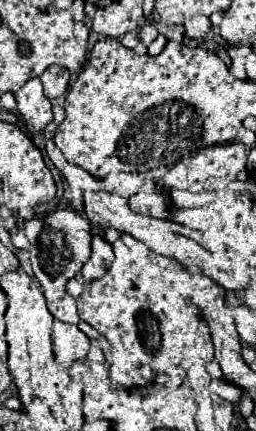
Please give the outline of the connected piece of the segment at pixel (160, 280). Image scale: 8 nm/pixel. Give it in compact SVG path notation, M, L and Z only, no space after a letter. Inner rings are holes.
M120 235L114 241L114 261L106 269L100 279L82 283L82 293L76 297L80 319L90 323L102 337L108 339L114 357L112 363L126 363L132 367L148 365L154 373L162 373L168 367L178 365L184 359L200 359L204 363L214 359L214 345L210 341L210 333L200 313L206 307L220 307L224 301L224 289L212 279L190 273L186 267L176 263L174 259L156 255L144 243L134 239L132 235Z

